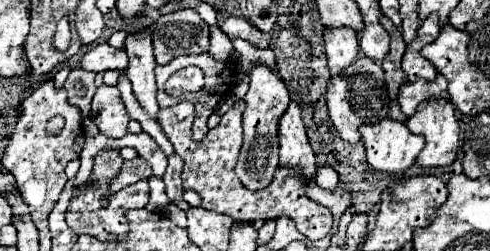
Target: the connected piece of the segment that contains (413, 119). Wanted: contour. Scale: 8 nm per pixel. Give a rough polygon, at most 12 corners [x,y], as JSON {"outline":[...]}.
{"outline":[[429,98],[407,120],[425,136],[419,166],[453,164],[459,124],[449,100]]}

